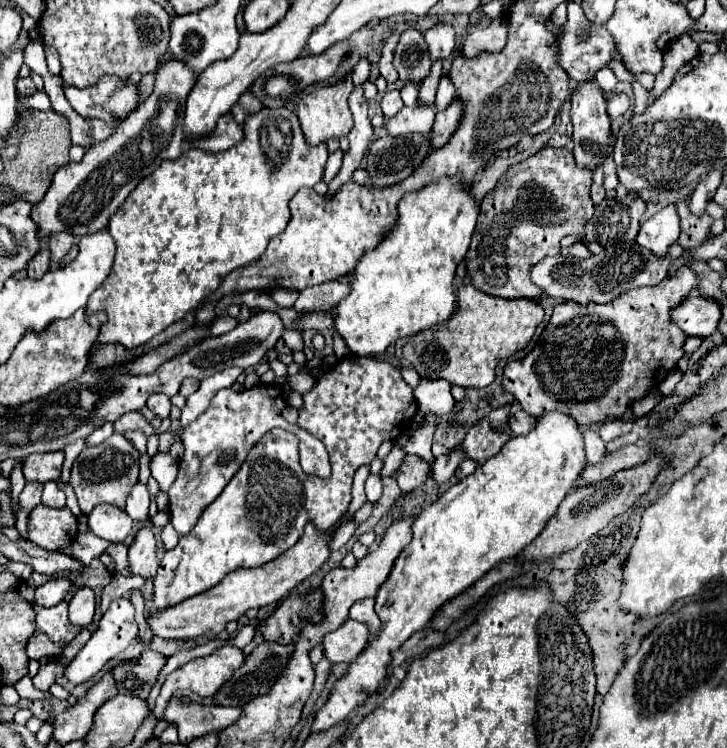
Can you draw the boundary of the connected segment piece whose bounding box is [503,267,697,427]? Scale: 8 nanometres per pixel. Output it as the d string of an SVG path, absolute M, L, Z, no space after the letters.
M685 267L685 269L679 269L675 277L667 277L665 281L661 281L661 283L655 285L655 287L631 289L629 293L623 293L621 297L617 297L615 301L605 303L605 305L597 305L597 303L579 305L579 303L575 303L575 301L565 301L565 303L557 305L557 307L553 309L553 317L551 317L549 325L543 329L543 333L541 333L537 345L533 347L533 351L531 351L525 359L511 361L511 363L505 365L503 389L505 389L507 393L513 393L515 399L521 403L521 407L523 407L531 417L539 417L539 415L543 415L545 411L561 411L561 413L573 417L581 427L589 427L589 425L593 425L593 423L599 423L599 421L603 421L605 417L621 417L621 415L625 413L625 409L627 409L635 399L641 399L641 397L645 397L649 391L653 391L653 389L677 367L677 361L683 357L681 345L683 345L683 341L685 341L687 335L685 335L677 325L671 323L669 311L671 311L673 307L677 307L677 305L681 303L681 299L683 299L695 285L697 285L697 279L695 279L693 271L691 271L689 267Z

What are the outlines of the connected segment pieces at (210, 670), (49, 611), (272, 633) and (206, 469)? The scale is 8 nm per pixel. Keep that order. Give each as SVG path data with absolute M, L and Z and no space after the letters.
M223 645L223 647L215 649L211 655L201 657L201 659L193 659L193 661L189 661L187 665L179 667L177 671L173 671L173 673L167 677L167 681L163 683L160 695L156 699L153 712L157 717L157 722L163 719L163 713L169 698L175 694L177 689L189 689L189 691L193 691L193 693L197 693L197 695L201 695L201 697L211 697L225 681L229 681L229 677L233 675L233 671L239 669L239 667L243 665L243 661L245 661L245 657L243 657L243 651L241 651L241 649L237 649L237 647L233 647L233 645Z
M67 595L55 607L39 607L35 605L37 629L27 643L27 657L39 661L45 655L59 655L63 647L75 639L79 627L71 625L67 619L67 605L71 595Z
M315 589L307 597L287 597L279 609L267 619L265 627L259 627L263 637L267 641L275 641L281 645L291 643L299 633L297 625L301 625L303 619L309 621L321 621L321 591Z
M257 385L241 393L233 389L221 389L213 397L209 409L205 409L205 413L197 417L197 421L185 427L181 437L185 455L183 461L179 461L177 479L169 489L169 515L179 535L187 535L195 527L203 509L221 495L227 481L239 471L239 465L245 461L247 453L269 429L273 429L273 423L281 423L283 429L299 437L301 441L299 459L305 473L319 477L327 477L331 473L325 445L317 437L299 429L297 425L289 425L285 419L281 419L283 409L285 409L285 397L281 387L277 385Z

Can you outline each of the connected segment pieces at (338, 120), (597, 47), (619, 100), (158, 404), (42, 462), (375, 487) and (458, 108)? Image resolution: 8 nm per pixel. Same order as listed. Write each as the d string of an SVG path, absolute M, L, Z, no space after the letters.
M351 71L335 85L327 85L327 87L317 87L313 89L301 103L297 103L297 117L301 121L301 129L305 133L305 139L311 143L311 145L317 145L321 141L327 141L331 137L341 137L341 135L347 135L351 125L353 125L353 119L351 119L351 111L349 111L349 105L347 105L347 97L353 89L353 81L351 81Z
M577 3L567 5L567 19L557 31L557 45L559 45L559 65L565 69L569 79L575 79L579 83L593 79L595 73L611 61L611 53L615 51L613 37L605 33L603 25L591 23L585 17L581 5Z
M615 93L613 97L607 99L607 113L611 119L621 117L629 107L631 107L631 99L625 93Z
M155 393L155 395L151 395L151 397L147 399L147 407L149 407L157 417L165 419L165 417L169 417L171 401L169 401L169 397L163 395L163 393Z
M63 451L33 453L23 461L23 475L27 481L39 481L39 483L57 481L57 477L61 475L63 459L65 459Z
M369 475L367 477L365 493L367 493L369 503L377 503L377 499L381 497L381 479L379 479L379 475Z
M453 99L445 111L437 113L435 125L433 125L433 135L431 135L433 149L441 149L449 143L449 137L453 137L453 133L457 131L457 125L461 123L461 113L465 113L465 111L463 111L461 101L457 101L457 99Z

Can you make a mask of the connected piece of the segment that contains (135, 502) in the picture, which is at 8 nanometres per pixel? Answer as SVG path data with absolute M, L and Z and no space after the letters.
M137 483L129 497L127 497L127 515L137 523L137 525L147 525L149 523L149 493L147 487Z

